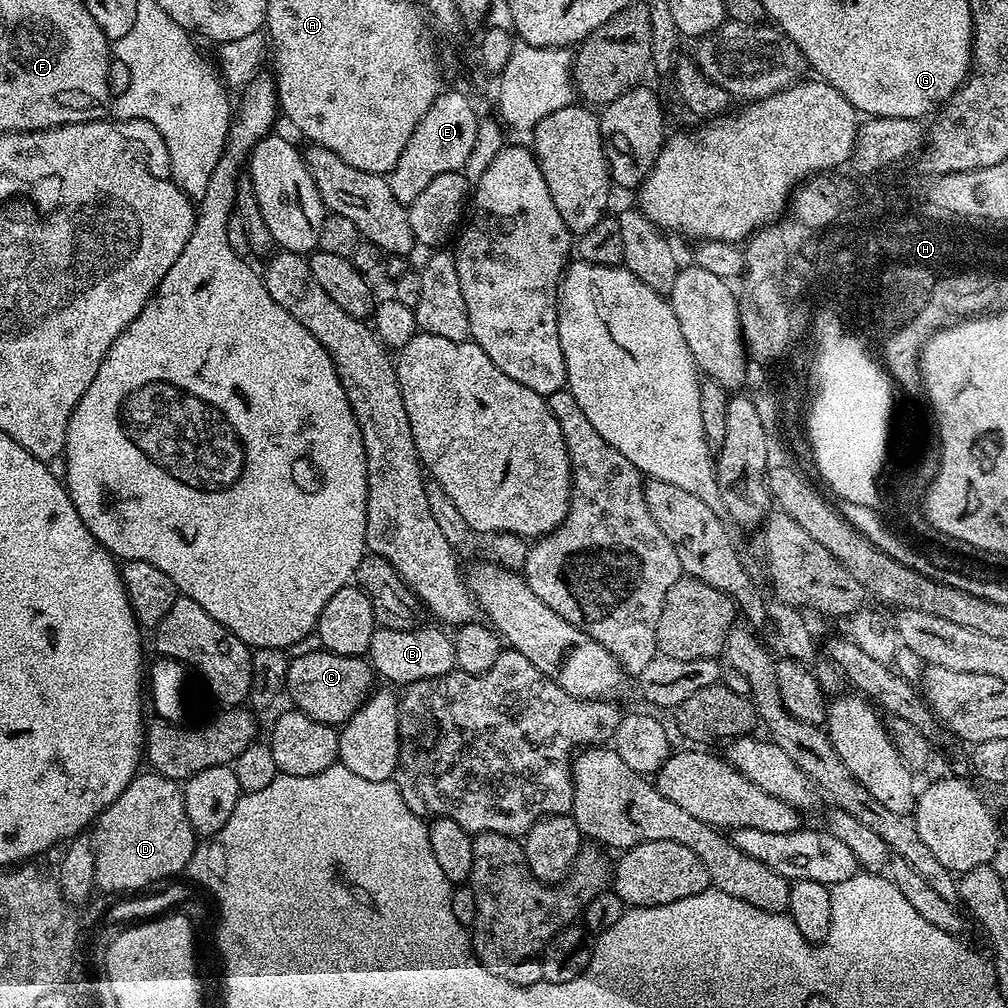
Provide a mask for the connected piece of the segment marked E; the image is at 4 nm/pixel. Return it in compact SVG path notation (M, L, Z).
M441 91L436 101L426 110L422 122L410 134L410 142L406 142L406 150L387 173L386 179L390 190L394 190L394 198L411 202L416 199L438 174L447 171L459 172L465 167L475 149L481 117L476 116L477 105L467 95L460 92Z

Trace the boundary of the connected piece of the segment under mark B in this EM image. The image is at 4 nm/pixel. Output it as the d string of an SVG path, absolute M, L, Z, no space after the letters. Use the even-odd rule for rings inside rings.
M421 626L414 630L390 630L377 627L375 634L370 638L370 646L366 653L375 675L385 676L386 679L400 684L399 686L407 686L419 680L444 676L447 672L453 671L456 668L456 659L452 636L444 633L447 631L443 627L428 627Z

